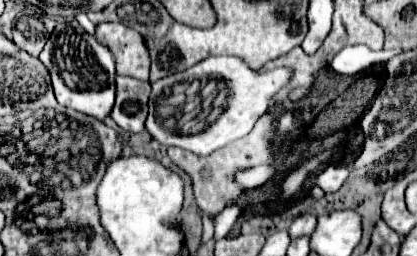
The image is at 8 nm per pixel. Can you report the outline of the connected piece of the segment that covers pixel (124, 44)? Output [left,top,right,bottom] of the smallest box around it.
[95,24,149,80]

